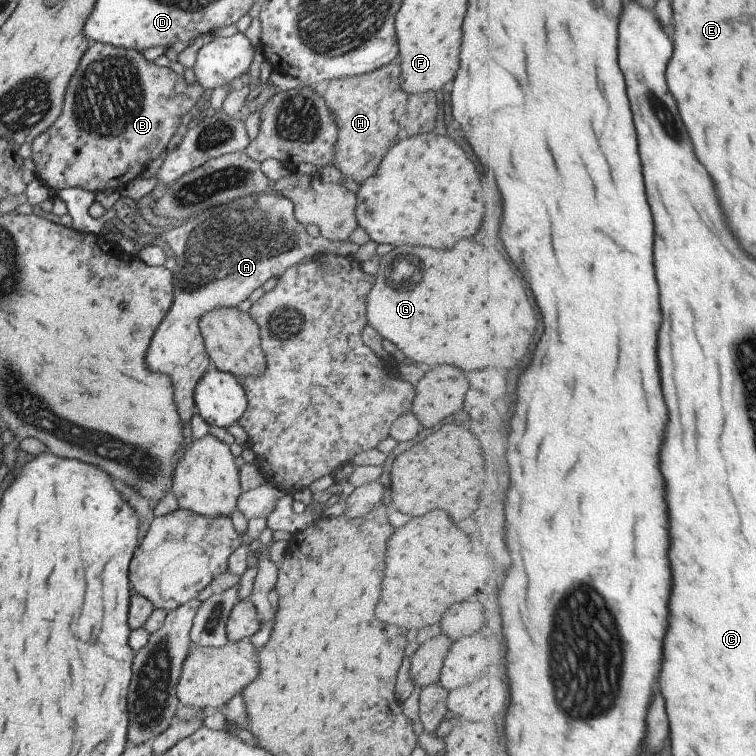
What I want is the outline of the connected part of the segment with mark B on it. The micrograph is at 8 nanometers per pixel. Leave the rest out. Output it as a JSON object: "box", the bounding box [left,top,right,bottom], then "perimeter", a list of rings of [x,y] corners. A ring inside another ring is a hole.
{"box":[31,42,207,193],"perimeter":[[[91,42],[67,84],[59,116],[31,142],[34,174],[51,190],[79,187],[92,193],[107,189],[120,192],[130,180],[144,171],[151,160],[165,151],[183,114],[196,108],[207,94],[199,83],[186,84],[183,76],[174,74],[169,67],[147,61],[139,51]]]}

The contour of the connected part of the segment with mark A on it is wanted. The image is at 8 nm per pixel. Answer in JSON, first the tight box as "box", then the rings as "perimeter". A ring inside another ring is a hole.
{"box":[145,191,359,424],"perimeter":[[[276,191],[243,195],[241,200],[225,203],[224,206],[203,209],[195,218],[166,228],[162,239],[173,251],[176,259],[176,267],[172,271],[173,300],[149,341],[145,352],[145,366],[147,370],[163,372],[173,378],[173,400],[181,424],[187,424],[187,420],[195,413],[193,389],[211,364],[198,329],[198,320],[202,314],[219,307],[239,306],[240,302],[265,280],[269,280],[271,276],[280,277],[285,269],[295,265],[301,258],[311,259],[316,253],[353,257],[359,247],[349,239],[330,241],[321,236],[309,237],[305,227],[294,217],[293,205]]]}

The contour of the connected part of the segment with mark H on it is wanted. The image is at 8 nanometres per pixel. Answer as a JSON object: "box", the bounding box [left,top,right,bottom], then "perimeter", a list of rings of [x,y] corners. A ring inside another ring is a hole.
{"box":[321,61,437,185],"perimeter":[[[395,61],[368,73],[333,78],[329,81],[321,96],[336,126],[336,141],[332,152],[334,155],[330,164],[335,166],[343,176],[352,178],[355,184],[361,185],[366,178],[375,174],[383,155],[401,138],[433,130],[433,122],[435,122],[435,116],[437,116],[437,106],[435,106],[433,92],[406,93],[400,87],[399,73],[400,66]]]}

